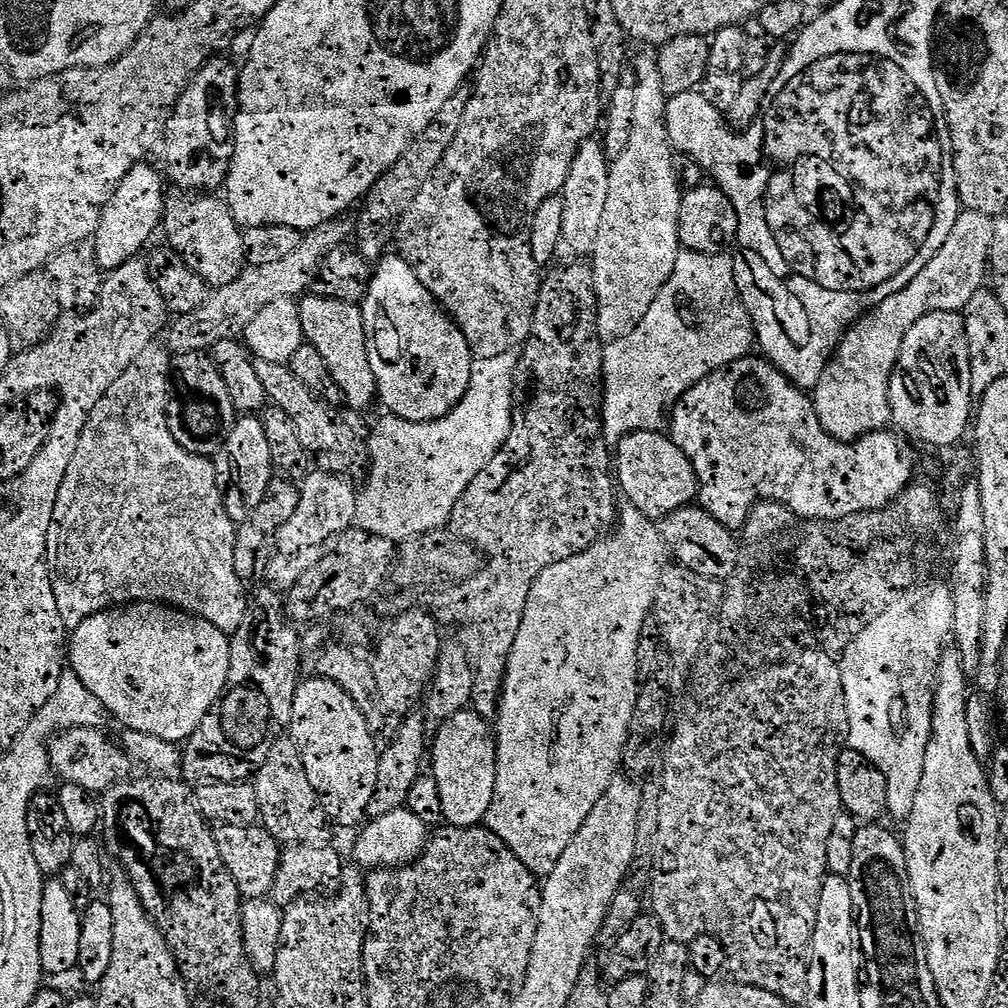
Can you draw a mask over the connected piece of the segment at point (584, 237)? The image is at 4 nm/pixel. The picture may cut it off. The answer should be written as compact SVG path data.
M593 138L581 144L562 189L564 209L558 256L564 262L591 257L598 242L598 229L602 223L602 214L606 211L606 194L610 194L610 155L598 141Z

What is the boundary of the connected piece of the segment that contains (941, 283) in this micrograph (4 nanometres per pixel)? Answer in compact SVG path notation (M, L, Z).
M961 211L950 238L930 258L922 274L907 281L901 292L889 291L873 312L861 315L845 331L836 351L823 365L824 373L814 389L816 413L831 436L851 442L871 432L885 431L892 424L890 382L910 326L931 312L960 312L968 305L970 298L985 287L993 242L993 217Z

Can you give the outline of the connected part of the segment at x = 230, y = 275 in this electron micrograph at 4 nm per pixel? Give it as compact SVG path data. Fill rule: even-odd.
M212 194L176 195L180 196L169 195L164 201L162 232L164 236L172 232L172 239L167 243L213 289L230 286L230 282L234 282L234 278L242 275L246 267L245 233L232 217L231 208L223 199L215 200L215 195Z

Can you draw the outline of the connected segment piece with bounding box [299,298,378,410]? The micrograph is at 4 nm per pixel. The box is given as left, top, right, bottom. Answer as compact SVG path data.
M319 298L316 301L308 299L299 301L304 339L316 347L322 358L326 358L326 366L330 366L334 378L344 392L344 404L349 409L357 410L365 410L372 403L375 405L378 393L376 380L371 375L370 341L362 327L361 309L357 305L331 298Z

